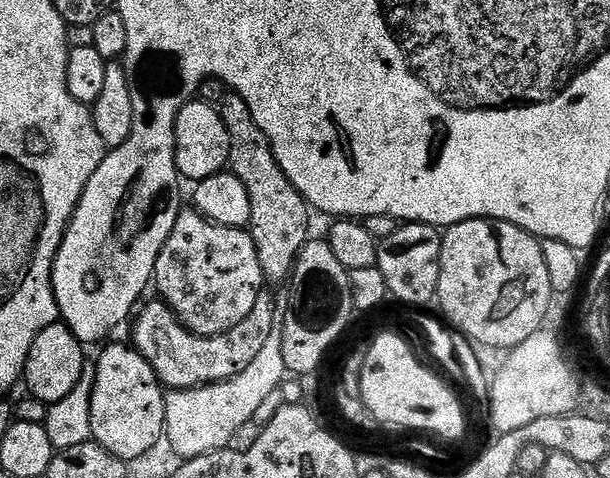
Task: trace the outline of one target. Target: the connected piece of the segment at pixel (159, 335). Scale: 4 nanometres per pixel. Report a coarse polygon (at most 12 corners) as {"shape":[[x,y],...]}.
{"shape":[[269,293],[247,321],[188,331],[164,301],[146,302],[131,343],[178,391],[243,373],[279,326]]}

